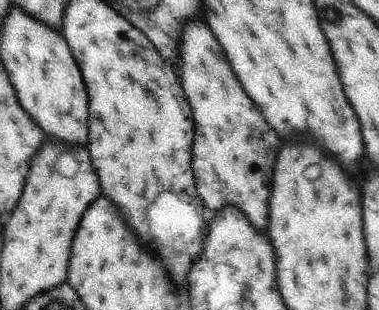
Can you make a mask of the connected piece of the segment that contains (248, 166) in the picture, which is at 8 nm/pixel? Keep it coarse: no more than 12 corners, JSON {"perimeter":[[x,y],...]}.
{"perimeter":[[204,21],[180,39],[192,171],[258,231],[280,137]]}

